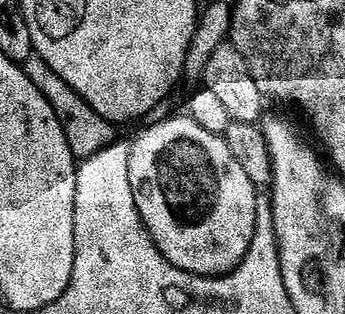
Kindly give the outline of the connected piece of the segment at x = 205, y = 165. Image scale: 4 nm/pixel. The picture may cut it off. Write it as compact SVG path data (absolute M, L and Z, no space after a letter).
M185 117L164 119L146 128L136 140L131 140L130 146L130 189L134 193L134 205L166 261L192 275L215 277L235 271L251 249L258 226L258 187L235 159L226 139Z

